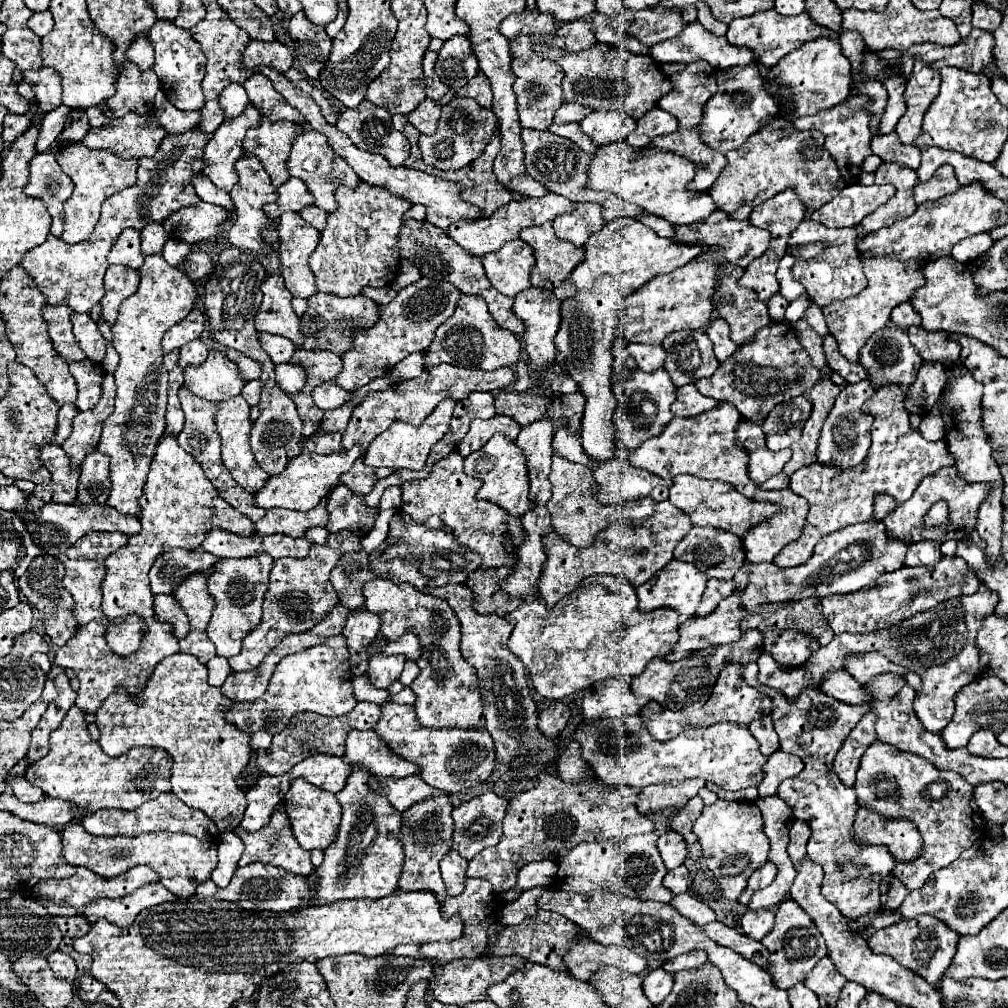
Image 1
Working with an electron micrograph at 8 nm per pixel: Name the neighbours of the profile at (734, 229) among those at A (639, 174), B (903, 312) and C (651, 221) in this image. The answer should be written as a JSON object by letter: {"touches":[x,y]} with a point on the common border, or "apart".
{"A":{"touches":[698,221]},"B":"apart","C":{"touches":[674,232]}}

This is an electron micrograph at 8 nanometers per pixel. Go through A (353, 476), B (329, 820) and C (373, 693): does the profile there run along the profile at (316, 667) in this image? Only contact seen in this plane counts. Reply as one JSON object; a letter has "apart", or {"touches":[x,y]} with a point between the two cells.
{"A":"apart","B":"apart","C":{"touches":[352,688]}}

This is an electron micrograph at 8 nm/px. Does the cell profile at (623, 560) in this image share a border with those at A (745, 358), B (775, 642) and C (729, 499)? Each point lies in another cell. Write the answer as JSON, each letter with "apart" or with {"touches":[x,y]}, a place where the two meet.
{"A":"apart","B":"apart","C":{"touches":[681,511]}}

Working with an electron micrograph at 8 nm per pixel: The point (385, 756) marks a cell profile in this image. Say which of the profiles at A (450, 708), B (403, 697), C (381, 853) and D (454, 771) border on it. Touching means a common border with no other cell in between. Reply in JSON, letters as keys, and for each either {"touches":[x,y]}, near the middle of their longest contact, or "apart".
{"A":"apart","B":"apart","C":{"touches":[364,766]},"D":{"touches":[396,753]}}

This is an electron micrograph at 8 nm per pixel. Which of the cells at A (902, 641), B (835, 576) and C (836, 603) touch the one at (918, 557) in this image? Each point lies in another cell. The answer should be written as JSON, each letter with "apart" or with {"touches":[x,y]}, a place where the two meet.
{"A":"apart","B":{"touches":[905,554]},"C":{"touches":[934,565]}}

